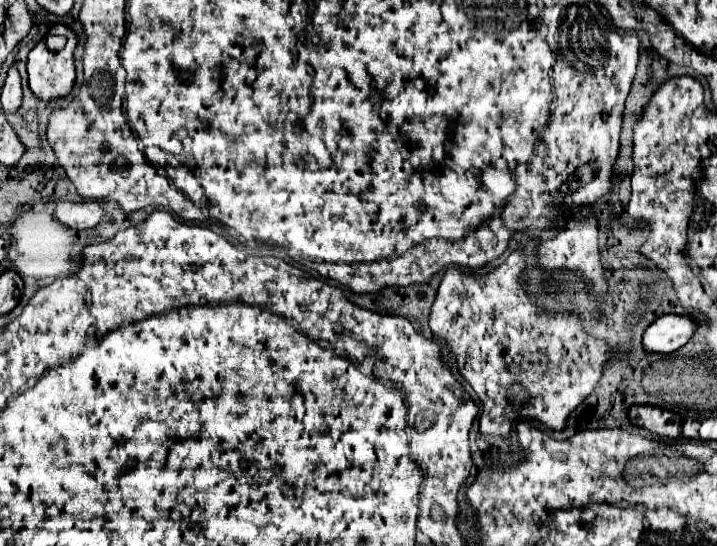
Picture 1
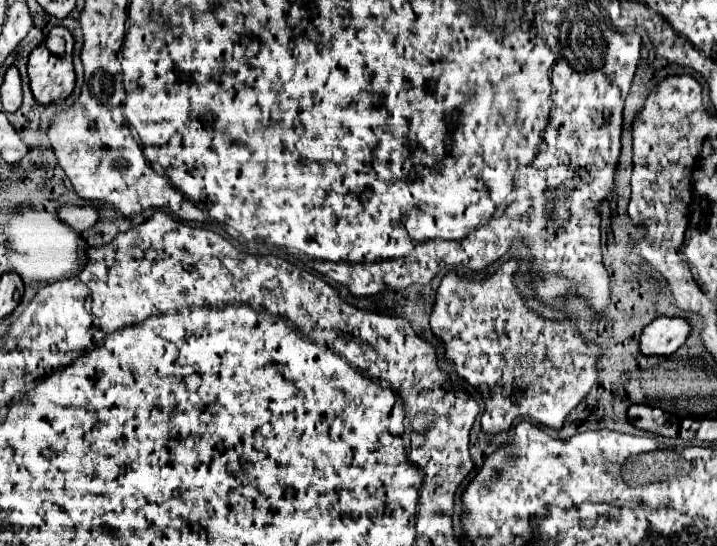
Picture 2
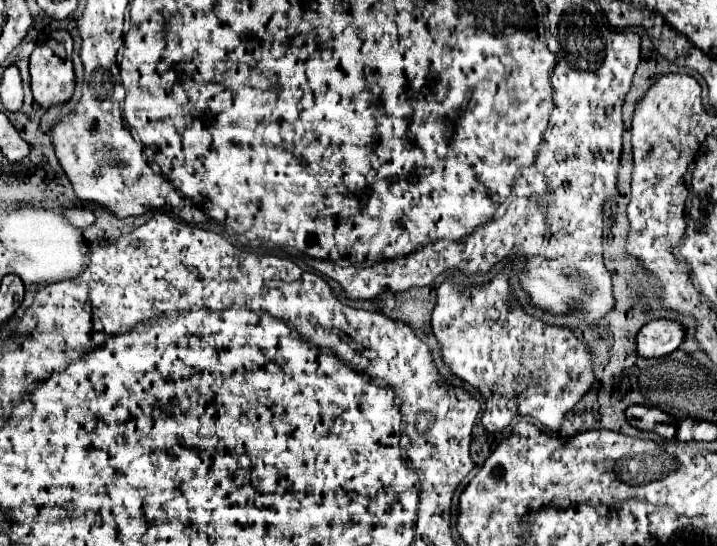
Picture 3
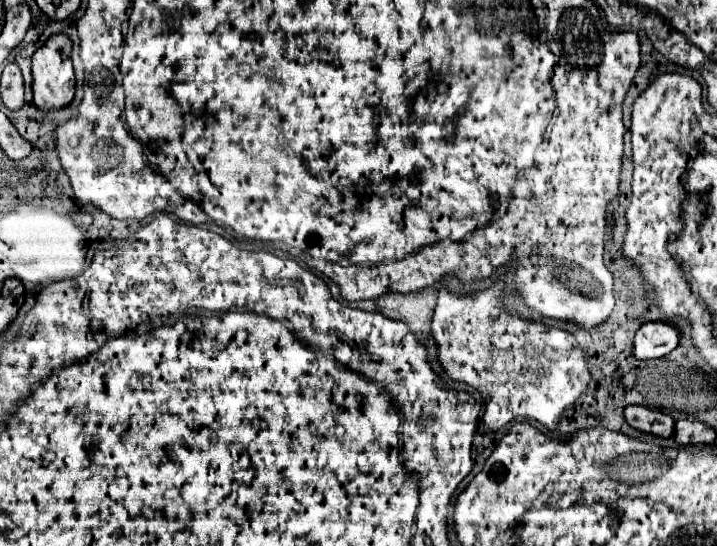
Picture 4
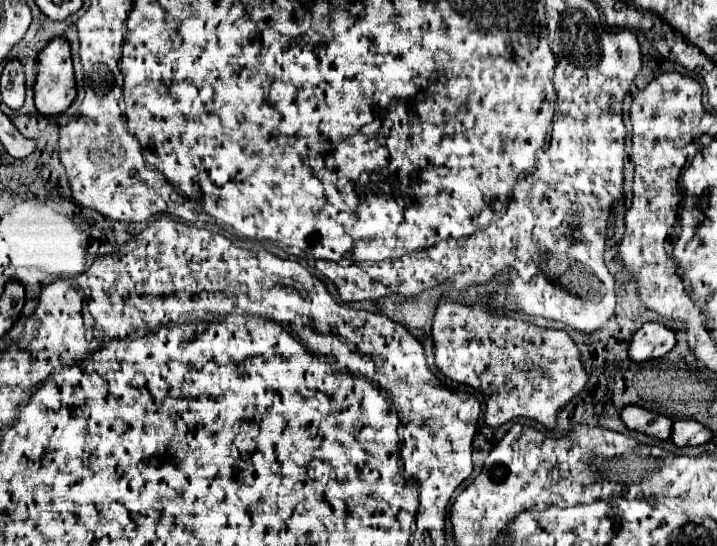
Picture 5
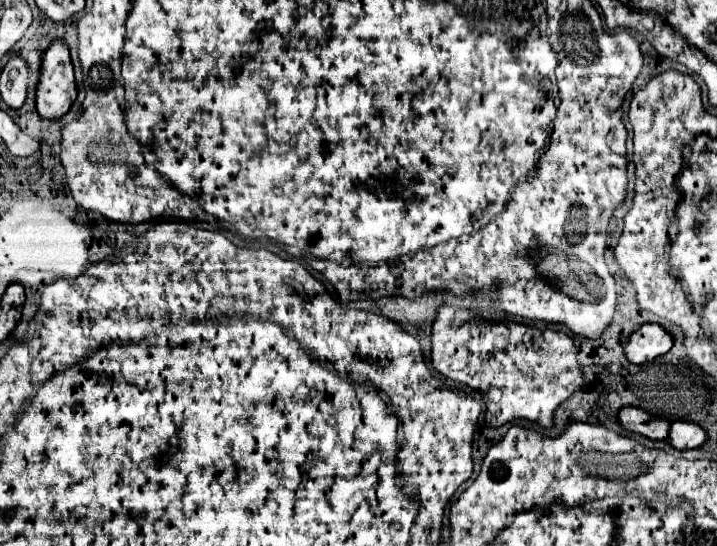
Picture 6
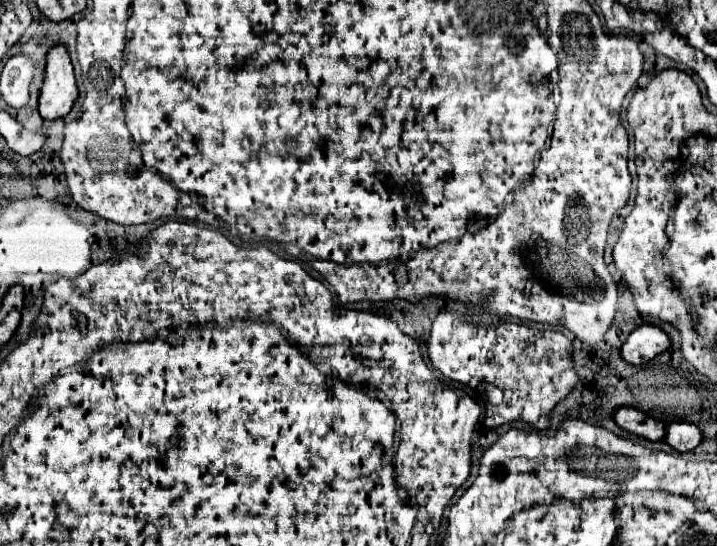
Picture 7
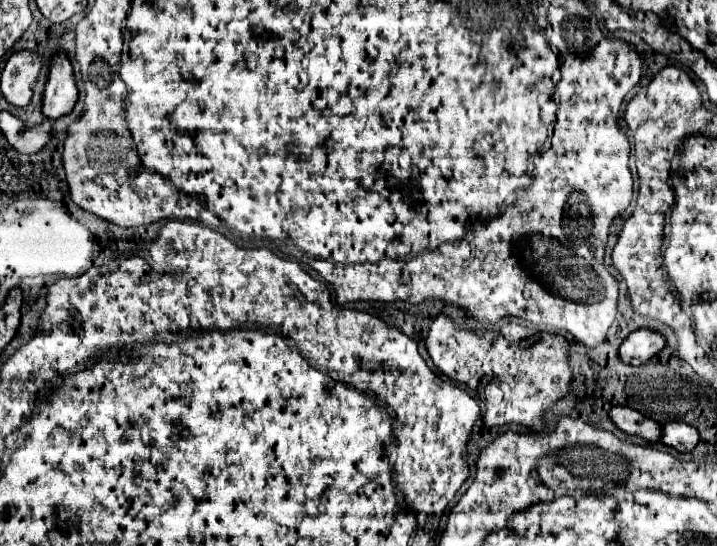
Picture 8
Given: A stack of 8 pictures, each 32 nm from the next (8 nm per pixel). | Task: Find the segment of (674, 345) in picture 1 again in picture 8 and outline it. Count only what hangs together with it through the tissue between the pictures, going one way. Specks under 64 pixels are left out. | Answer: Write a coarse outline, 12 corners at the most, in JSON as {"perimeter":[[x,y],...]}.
{"perimeter":[[652,330],[632,332],[618,348],[624,364],[642,366],[666,344]]}

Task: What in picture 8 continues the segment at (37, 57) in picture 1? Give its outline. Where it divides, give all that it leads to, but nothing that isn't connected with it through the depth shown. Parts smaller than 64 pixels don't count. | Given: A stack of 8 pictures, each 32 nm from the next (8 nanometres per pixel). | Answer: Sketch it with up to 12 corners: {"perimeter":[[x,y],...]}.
{"perimeter":[[60,52],[50,66],[42,114],[72,112],[78,100],[72,64]]}

